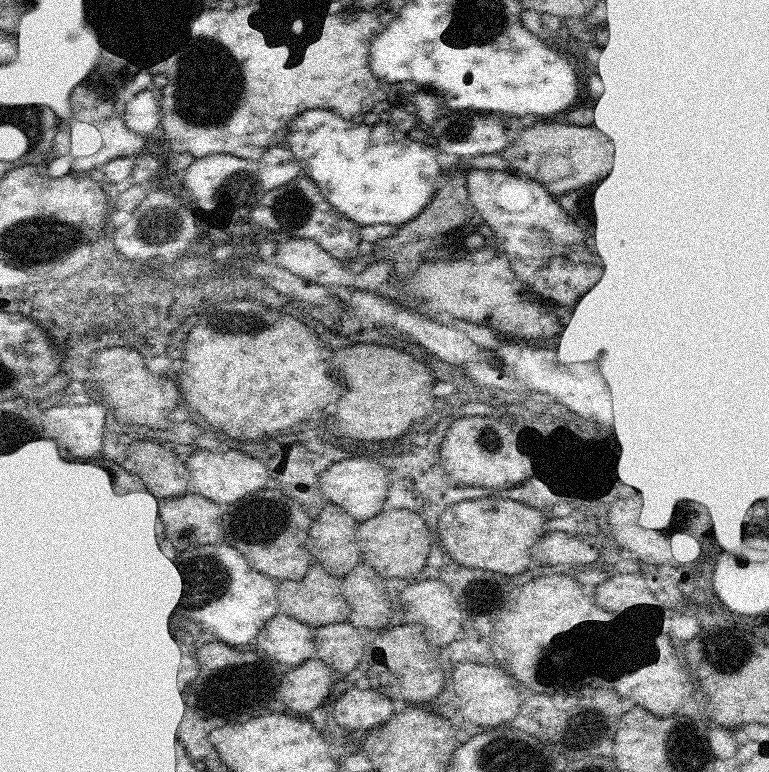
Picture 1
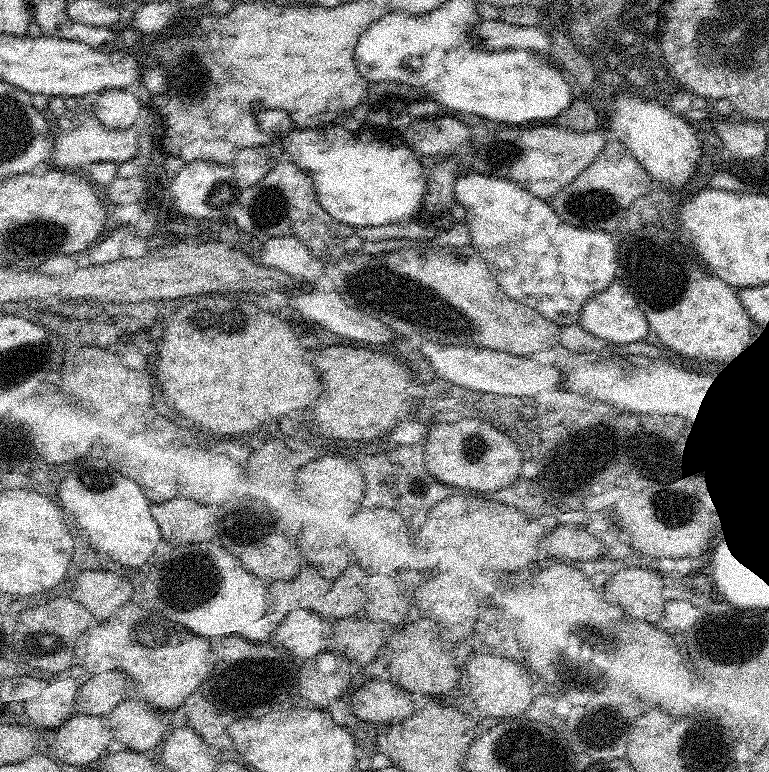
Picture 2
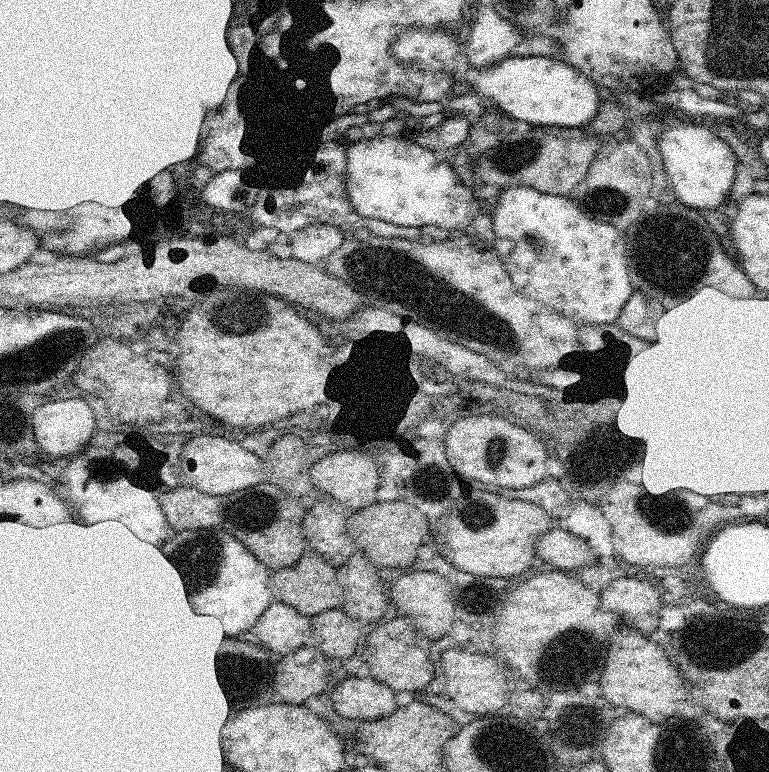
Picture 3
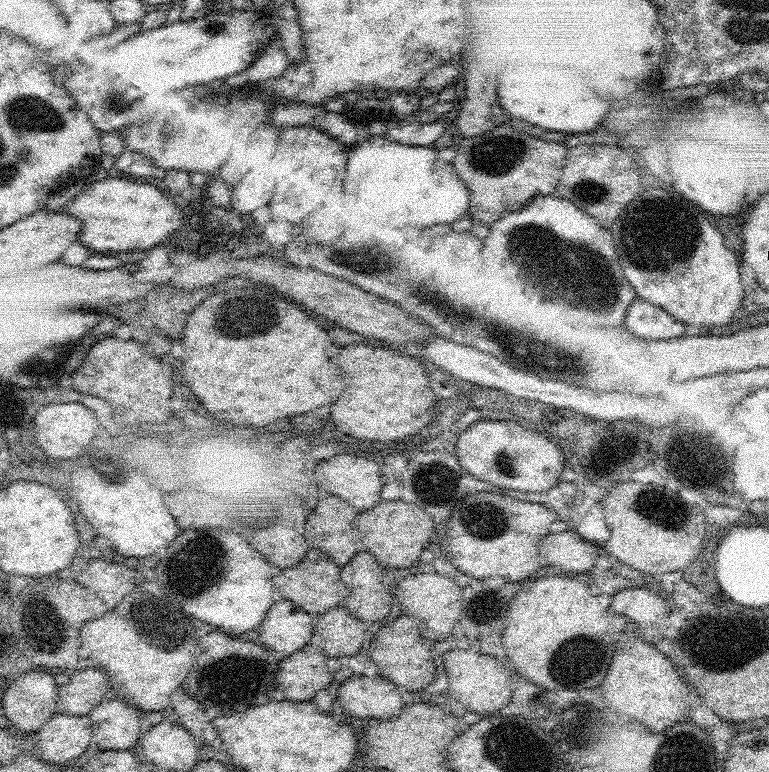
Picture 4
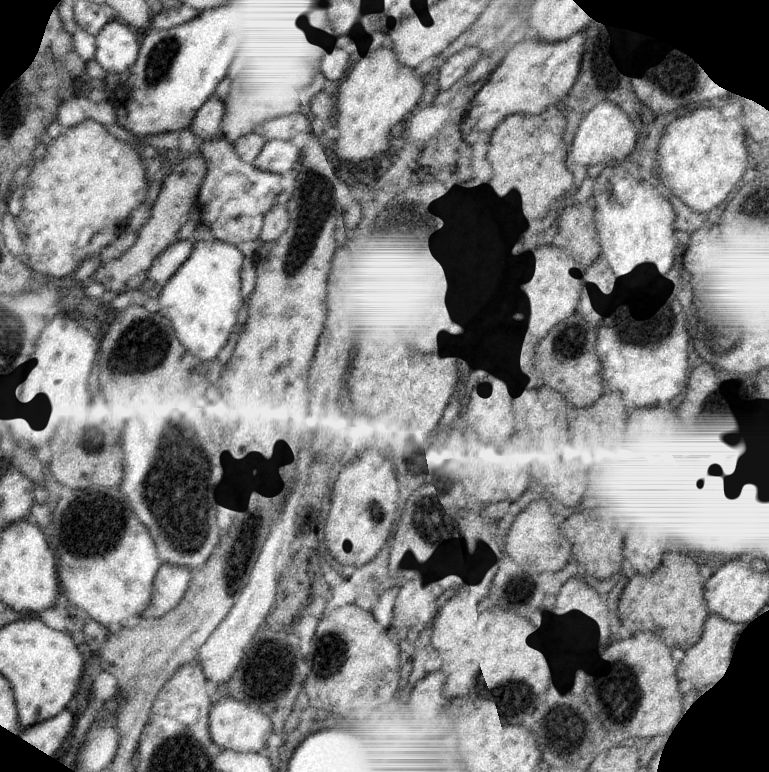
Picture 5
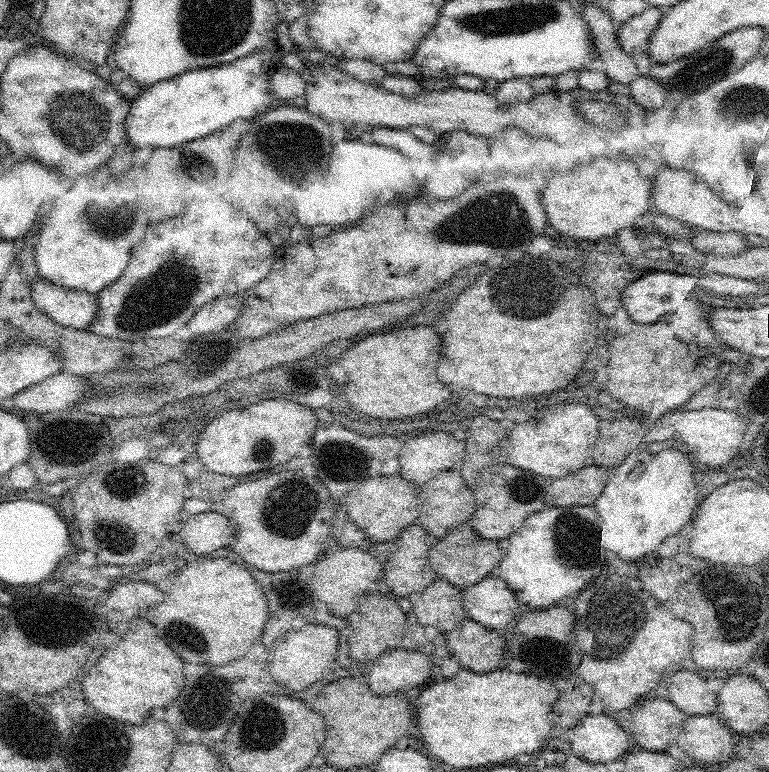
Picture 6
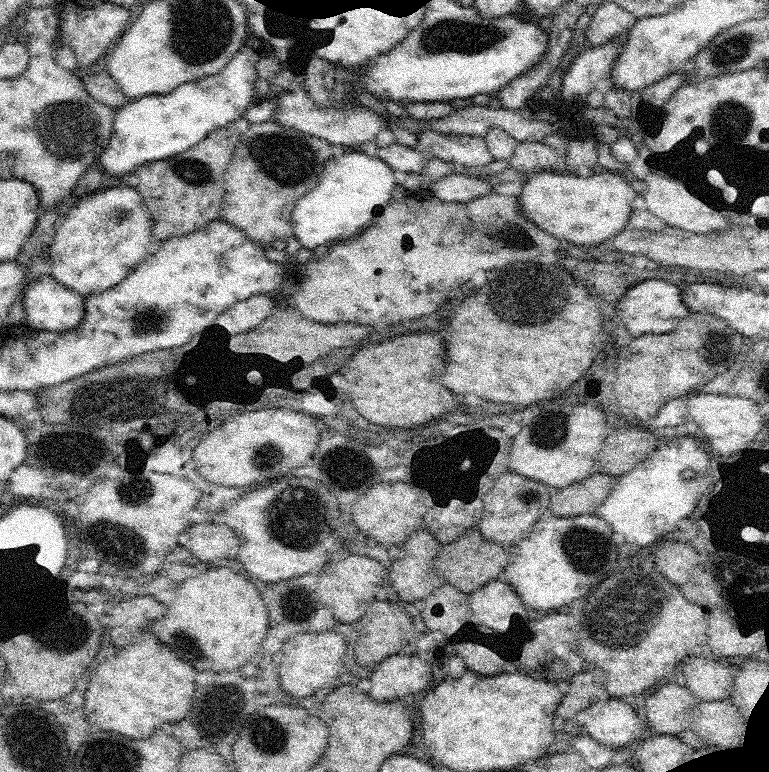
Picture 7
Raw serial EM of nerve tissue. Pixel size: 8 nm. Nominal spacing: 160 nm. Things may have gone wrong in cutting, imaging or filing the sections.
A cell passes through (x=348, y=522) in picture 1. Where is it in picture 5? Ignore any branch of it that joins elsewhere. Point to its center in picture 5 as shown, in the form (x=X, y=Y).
(x=542, y=411)

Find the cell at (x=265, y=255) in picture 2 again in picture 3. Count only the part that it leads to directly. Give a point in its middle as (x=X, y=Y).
(x=314, y=244)

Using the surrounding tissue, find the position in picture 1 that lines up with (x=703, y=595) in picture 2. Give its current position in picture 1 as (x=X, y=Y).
(x=696, y=602)

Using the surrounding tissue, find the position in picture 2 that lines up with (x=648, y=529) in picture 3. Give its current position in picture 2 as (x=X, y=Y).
(x=655, y=522)

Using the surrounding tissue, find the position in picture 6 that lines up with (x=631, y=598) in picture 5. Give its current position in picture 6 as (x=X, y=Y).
(x=343, y=694)

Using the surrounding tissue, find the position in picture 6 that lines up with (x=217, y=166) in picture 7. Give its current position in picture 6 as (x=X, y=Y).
(x=228, y=155)

